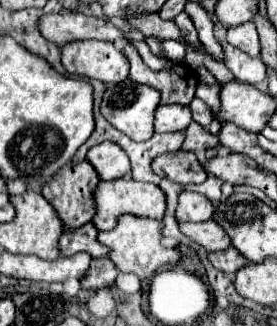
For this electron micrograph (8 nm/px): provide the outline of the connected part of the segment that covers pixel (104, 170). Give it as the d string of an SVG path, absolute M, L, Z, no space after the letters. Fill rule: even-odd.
M104 141L100 145L94 145L88 151L86 159L98 171L98 177L102 181L122 179L130 173L130 159L122 151L122 147L112 141Z

